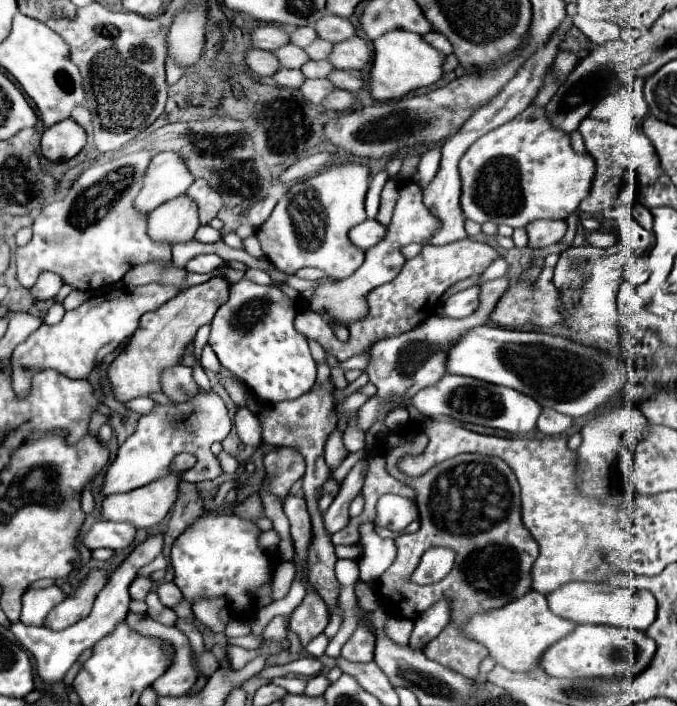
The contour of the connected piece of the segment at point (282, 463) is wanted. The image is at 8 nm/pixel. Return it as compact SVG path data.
M274 447L264 457L266 473L270 475L270 491L282 501L292 483L304 475L304 457L292 447Z

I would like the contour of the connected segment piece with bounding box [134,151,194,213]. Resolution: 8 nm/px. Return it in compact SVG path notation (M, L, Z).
M162 151L152 159L144 177L144 187L134 205L138 211L150 213L158 205L182 195L192 181L194 175L188 171L184 159L174 151Z

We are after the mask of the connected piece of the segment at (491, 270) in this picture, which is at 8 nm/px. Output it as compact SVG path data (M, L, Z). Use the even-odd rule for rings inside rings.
M502 257L496 259L496 261L482 273L482 277L480 277L480 281L478 281L476 285L482 285L482 283L486 283L486 281L490 281L490 279L498 279L498 277L502 277L502 275L506 273L506 269L508 269L506 261L504 261Z

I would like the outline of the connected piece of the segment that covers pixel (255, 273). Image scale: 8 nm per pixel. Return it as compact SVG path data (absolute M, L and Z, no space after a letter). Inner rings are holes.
M248 269L246 279L250 279L252 283L258 283L258 285L272 285L270 275L266 271L260 271L260 269Z

